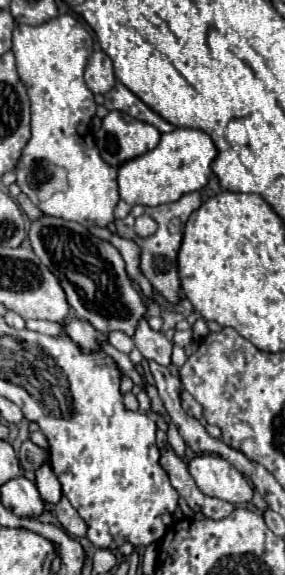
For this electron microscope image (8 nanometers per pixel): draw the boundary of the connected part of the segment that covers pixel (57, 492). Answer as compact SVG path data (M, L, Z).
M44 463L44 465L40 465L36 469L34 475L36 475L36 485L38 485L38 491L40 491L42 499L46 503L54 503L56 505L60 501L60 497L62 497L62 485L60 485L58 477L54 475L52 467L48 463Z

